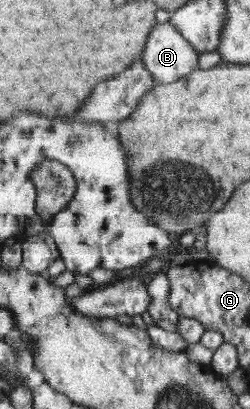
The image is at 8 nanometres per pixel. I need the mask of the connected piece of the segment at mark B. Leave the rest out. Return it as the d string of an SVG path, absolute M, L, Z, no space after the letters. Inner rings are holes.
M169 21L157 24L150 34L142 58L161 84L177 82L200 66L200 53Z

